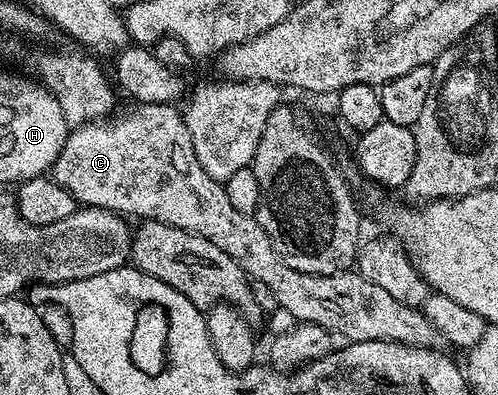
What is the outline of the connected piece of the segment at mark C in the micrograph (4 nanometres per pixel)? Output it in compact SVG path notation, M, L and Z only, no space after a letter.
M137 103L122 115L117 113L104 121L84 123L81 127L72 128L59 157L53 162L52 180L62 186L77 205L116 211L125 217L138 215L136 218L141 221L159 221L192 235L207 237L207 241L211 241L211 245L219 245L227 257L235 257L250 280L263 281L275 295L278 307L287 309L287 313L291 313L291 317L298 323L317 323L334 336L342 335L342 340L351 343L395 341L408 347L437 349L442 346L440 331L431 325L431 321L427 321L424 313L418 308L403 305L403 301L395 301L387 289L375 285L375 281L367 281L367 277L363 277L356 269L340 271L334 275L312 275L288 267L279 253L274 251L273 242L267 233L263 233L256 218L247 213L239 213L239 209L231 205L224 186L211 178L203 165L199 165L185 116L177 109L172 103Z

